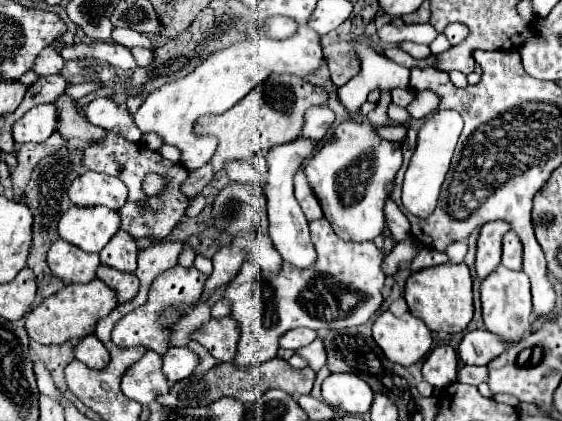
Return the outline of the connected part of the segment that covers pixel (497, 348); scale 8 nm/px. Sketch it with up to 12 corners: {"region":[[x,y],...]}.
{"region":[[473,330],[459,344],[459,358],[485,366],[507,344],[493,332]]}

